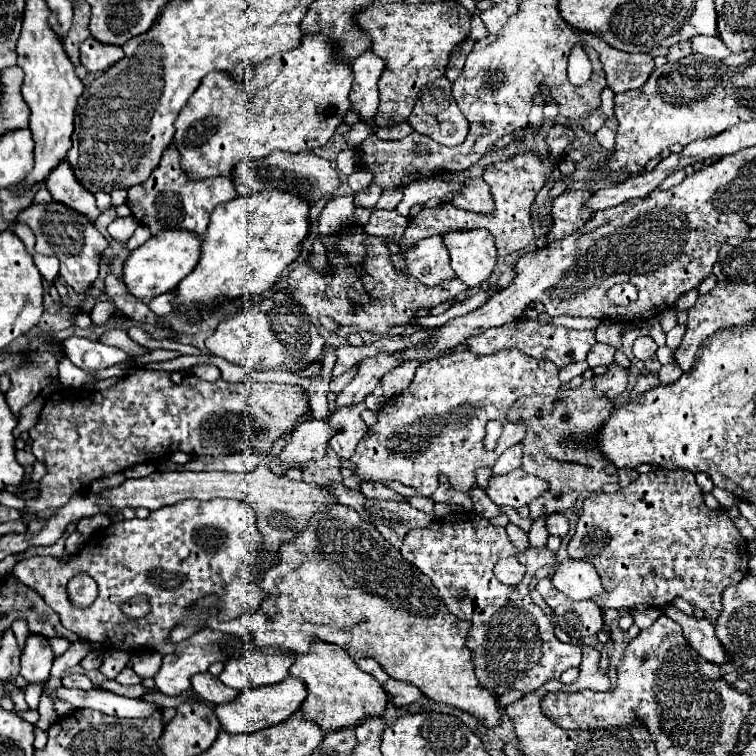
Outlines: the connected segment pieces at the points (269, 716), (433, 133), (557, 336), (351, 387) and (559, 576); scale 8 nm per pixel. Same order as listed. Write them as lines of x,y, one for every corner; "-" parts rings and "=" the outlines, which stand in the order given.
288,676
280,684
242,692
236,700
216,706
216,716
218,716
220,724
222,724
222,728
232,732
232,734
256,732
256,730
262,730
262,728
268,728
268,726
276,726
276,724
288,720
296,710
300,710
304,698
306,698
304,682
300,678
=
444,76
436,78
434,82
430,82
420,92
420,98
414,104
414,110
412,110
408,122
412,124
412,128
416,132
430,136
432,140
436,140
438,144
444,144
444,146
458,146
468,134
468,120
458,110
456,100
452,98
452,82
448,78
444,78
=
514,320
500,328
490,328
488,332
482,332
480,336
472,336
466,344
476,354
494,354
506,348
516,348
532,358
550,360
562,368
572,362
584,360
588,350
596,344
596,340
594,340
592,330
570,330
570,328
556,326
556,324
540,324
538,320
=
382,352
382,354
374,356
374,358
362,360
356,378
336,396
332,410
336,410
336,408
348,408
352,404
364,402
366,396
372,394
372,390
378,386
378,380
386,372
394,370
398,364
400,362
390,352
=
566,560
552,576
552,584
558,592
572,600
588,600
604,592
596,568
584,560

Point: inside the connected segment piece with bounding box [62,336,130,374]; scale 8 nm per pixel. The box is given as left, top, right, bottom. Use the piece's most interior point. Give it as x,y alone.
91,356

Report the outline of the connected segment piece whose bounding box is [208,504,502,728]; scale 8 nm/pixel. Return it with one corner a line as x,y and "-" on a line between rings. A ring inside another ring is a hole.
336,504
328,512
316,514
298,538
282,544
280,564
264,572
260,588
268,592
268,598
256,614
228,620
226,624
212,616
208,626
234,636
250,634
252,644
258,648
280,646
296,654
306,654
306,644
314,638
332,642
344,648
352,660
374,658
388,672
388,676
414,684
432,702
456,706
478,718
486,728
500,726
502,712
498,696
496,692
488,692
488,688
480,686
474,674
472,650
466,646
470,624
450,614
430,578
406,562
398,550
392,548
392,544
388,544
384,536
364,522
352,508

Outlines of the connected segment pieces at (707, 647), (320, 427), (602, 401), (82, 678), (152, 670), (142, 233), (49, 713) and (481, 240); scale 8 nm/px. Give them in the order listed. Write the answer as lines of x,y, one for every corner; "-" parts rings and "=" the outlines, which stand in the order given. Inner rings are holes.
666,606
664,616
672,618
674,622
678,622
682,626
684,638
690,642
690,646
702,658
706,658
712,664
726,664
728,662
728,654
724,652
724,648
720,648
720,640
716,638
714,626
706,618
698,620
694,616
686,616
676,606
=
310,420
310,422
298,424
288,444
268,464
270,472
276,476
284,476
286,470
294,464
306,466
308,462
316,462
324,458
330,438
332,438
332,426
328,422
=
612,362
602,376
584,380
578,388
562,390
554,396
524,396
516,400
516,404
512,404
512,408
508,410
510,422
526,424
526,436
522,440
522,470
548,482
548,492
544,492
544,496
538,496
536,500
532,500
532,504
528,504
532,520
538,520
542,514
550,516
556,512
564,512
566,504
572,506
578,500
578,496
600,492
604,484
618,482
618,468
610,464
610,460
604,460
604,456
600,456
600,450
594,444
594,436
598,434
600,426
608,420
618,394
626,390
628,374
630,374
630,368
624,368
=
64,674
62,684
66,688
80,688
80,690
92,690
92,682
88,680
86,674
=
134,652
130,662
132,662
132,668
134,668
134,672
138,676
150,678
150,676
154,676
160,670
162,658
156,652
=
139,225
132,237
128,240
127,246
131,251
135,250
142,244
144,244
151,237
150,230
146,226
=
42,696
40,698
40,706
38,706
38,712
40,712
40,720
36,722
36,728
48,732
48,728
56,722
56,714
54,714
54,708
52,708
54,700
50,700
48,696
=
484,228
444,234
444,244
450,252
452,270
468,286
486,282
496,266
496,246
492,234

